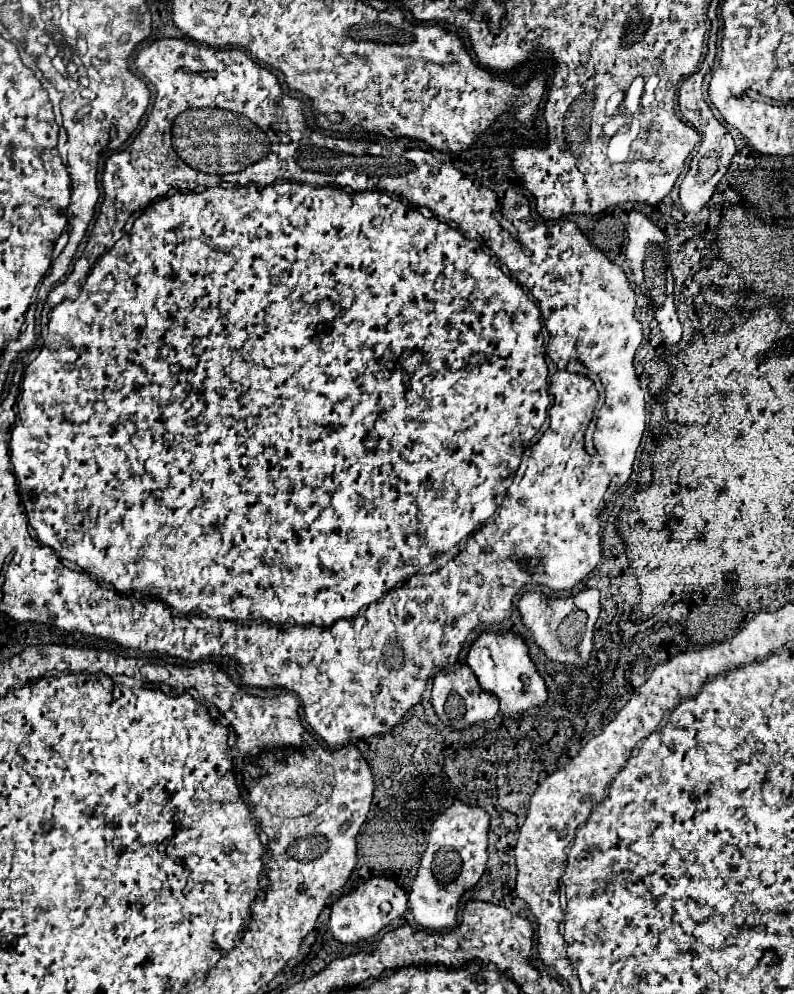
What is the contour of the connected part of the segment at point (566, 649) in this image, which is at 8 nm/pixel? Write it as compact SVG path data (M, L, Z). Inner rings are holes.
M585 589L577 595L563 597L563 599L549 599L549 601L543 595L537 597L537 593L525 593L519 599L521 621L531 631L535 645L543 649L549 661L569 665L571 669L575 667L585 669L589 665L591 651L593 651L593 629L599 611L601 607L599 607L597 589Z

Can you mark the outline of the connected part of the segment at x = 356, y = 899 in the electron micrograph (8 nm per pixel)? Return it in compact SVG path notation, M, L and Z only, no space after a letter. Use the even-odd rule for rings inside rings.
M377 877L361 883L355 891L349 895L343 895L333 907L331 907L331 919L329 927L333 937L343 945L355 945L363 939L369 939L377 935L383 927L391 925L395 917L401 917L407 909L407 893L391 879Z

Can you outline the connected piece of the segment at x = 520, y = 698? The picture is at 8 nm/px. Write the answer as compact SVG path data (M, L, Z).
M483 633L473 643L473 647L467 655L467 665L477 675L481 689L499 699L499 711L505 719L519 721L523 717L523 713L527 713L529 709L539 707L547 701L545 681L537 673L533 661L529 659L523 637L519 637L515 633L505 633L505 635Z

